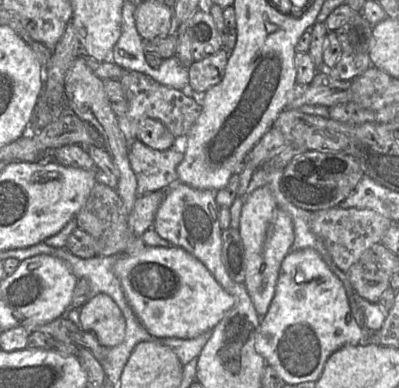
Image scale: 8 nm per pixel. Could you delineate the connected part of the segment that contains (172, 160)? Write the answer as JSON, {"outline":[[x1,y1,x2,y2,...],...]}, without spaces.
{"outline":[[139,140,129,147,129,163,138,184,138,196,168,190,178,182,177,166,184,159,184,148,176,143,168,150,154,150]]}

